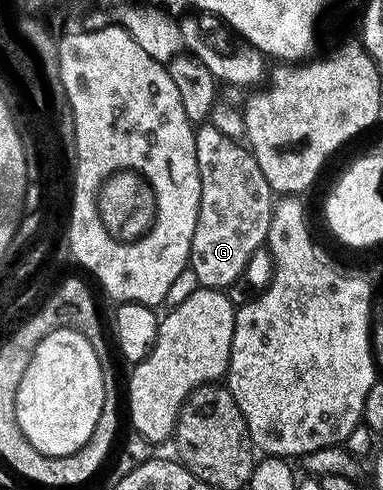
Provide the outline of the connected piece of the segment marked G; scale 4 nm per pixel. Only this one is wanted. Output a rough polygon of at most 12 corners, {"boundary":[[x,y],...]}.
{"boundary":[[196,128],[200,209],[188,255],[228,290],[272,231],[252,149]]}

